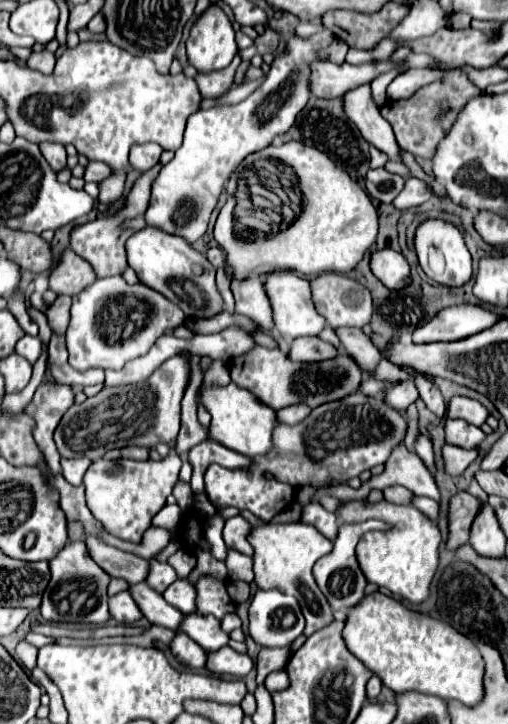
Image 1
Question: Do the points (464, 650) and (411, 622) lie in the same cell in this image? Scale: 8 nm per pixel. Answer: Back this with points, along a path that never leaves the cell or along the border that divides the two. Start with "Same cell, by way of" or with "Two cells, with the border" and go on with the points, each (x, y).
Same cell, by way of (463, 646), (437, 629)

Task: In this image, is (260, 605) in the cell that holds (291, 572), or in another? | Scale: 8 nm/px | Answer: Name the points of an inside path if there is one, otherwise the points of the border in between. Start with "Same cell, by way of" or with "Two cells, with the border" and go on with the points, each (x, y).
Two cells, with the border (258, 589), (280, 589), (282, 593), (294, 596), (298, 600), (301, 612), (306, 620), (306, 631), (303, 632), (303, 635)

